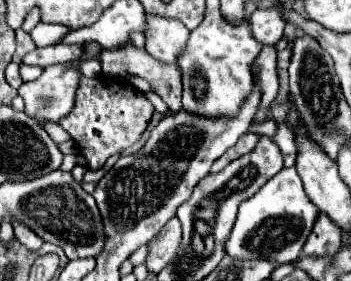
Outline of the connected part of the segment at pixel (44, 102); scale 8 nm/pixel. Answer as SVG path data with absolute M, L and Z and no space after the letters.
M84 43L82 45L82 55L70 63L62 63L62 65L50 65L42 71L42 75L36 81L24 83L18 93L26 103L26 113L30 117L34 117L38 123L42 121L60 121L62 117L66 117L72 111L72 101L74 101L74 93L78 89L78 83L82 79L82 73L78 71L78 63L80 61L88 61L88 59L98 59L102 53L102 47L98 43Z

